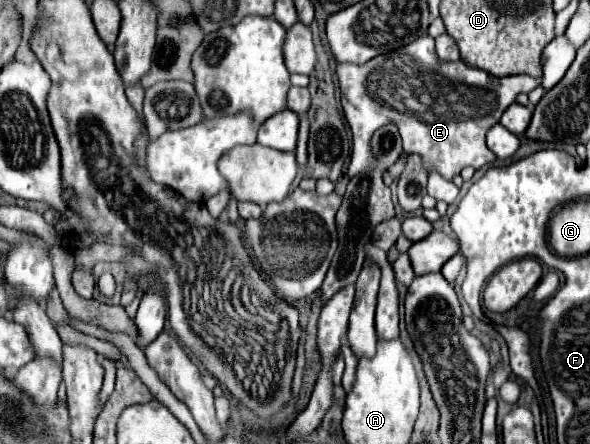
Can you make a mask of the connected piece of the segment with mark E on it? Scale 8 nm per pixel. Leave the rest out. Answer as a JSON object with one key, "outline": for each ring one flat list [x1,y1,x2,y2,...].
{"outline":[[422,36,412,44,388,54,380,54,366,64,338,64,338,80,342,92,342,108,352,130,352,162,348,176,366,175,375,163,370,146,372,134,382,124,398,124,404,150,422,156,426,172,438,172,444,180,452,180,464,166,482,168,496,160,486,146,486,132,504,110,516,102,520,92,542,86,542,78,506,76,494,78,484,70,466,66,464,62,444,62,434,52,434,38]]}

